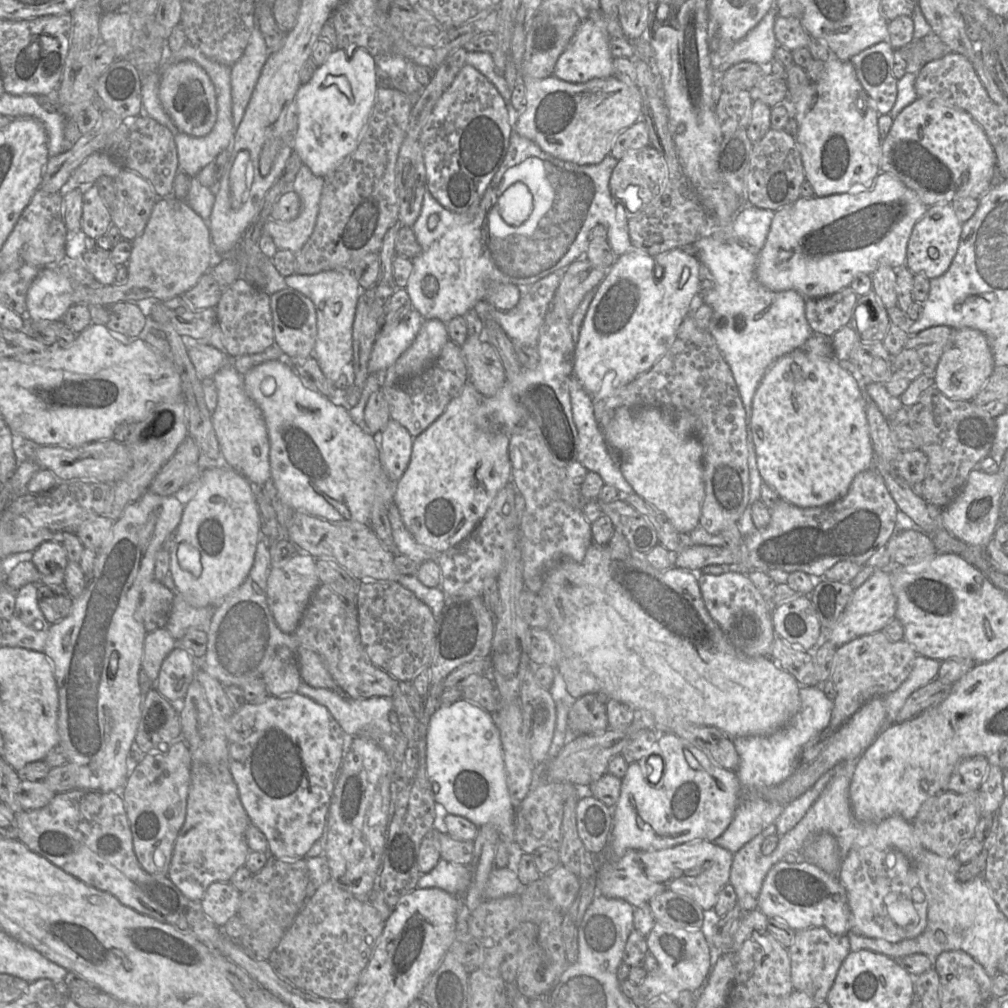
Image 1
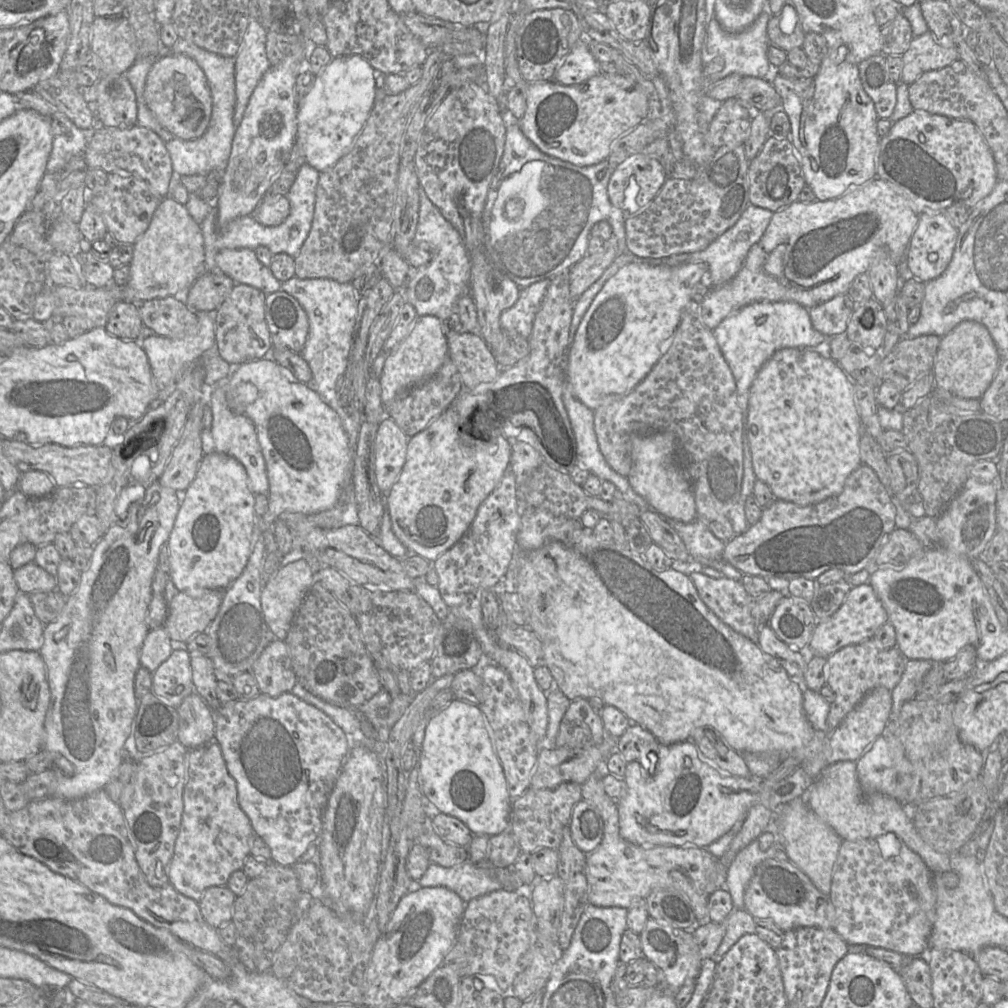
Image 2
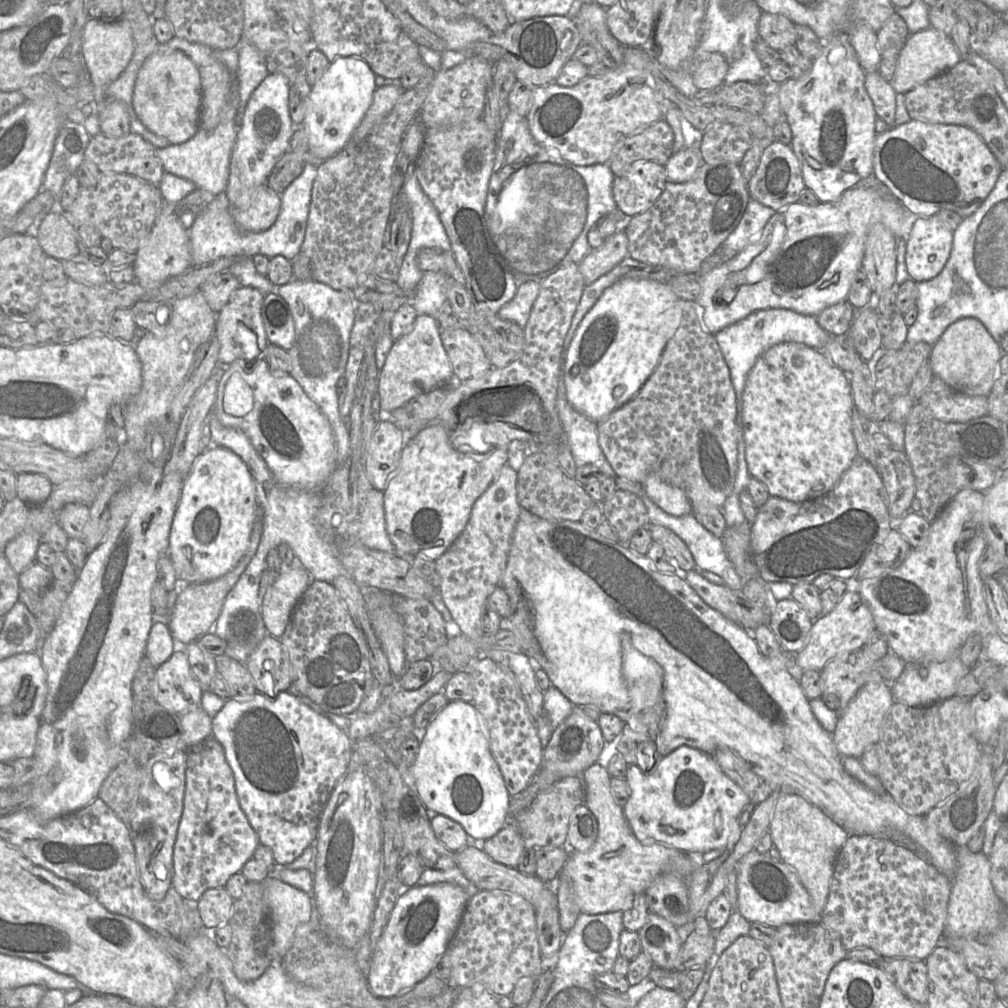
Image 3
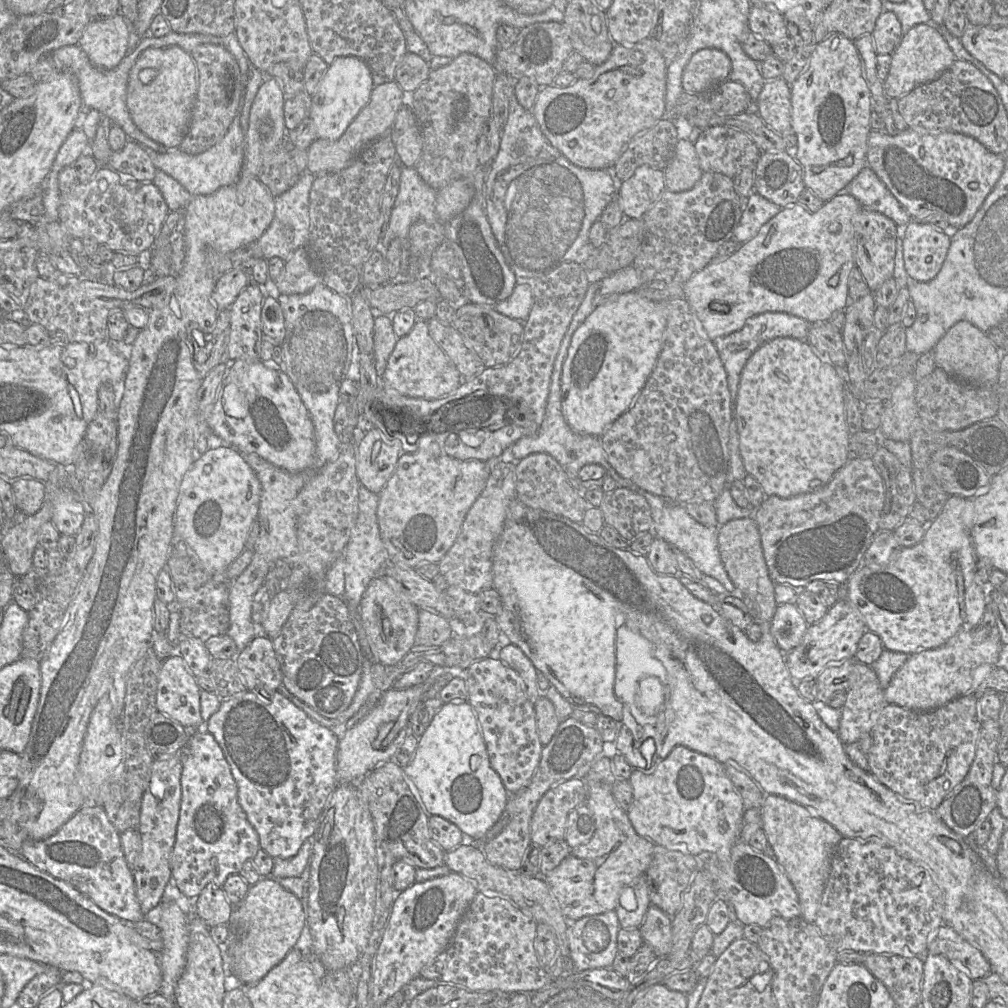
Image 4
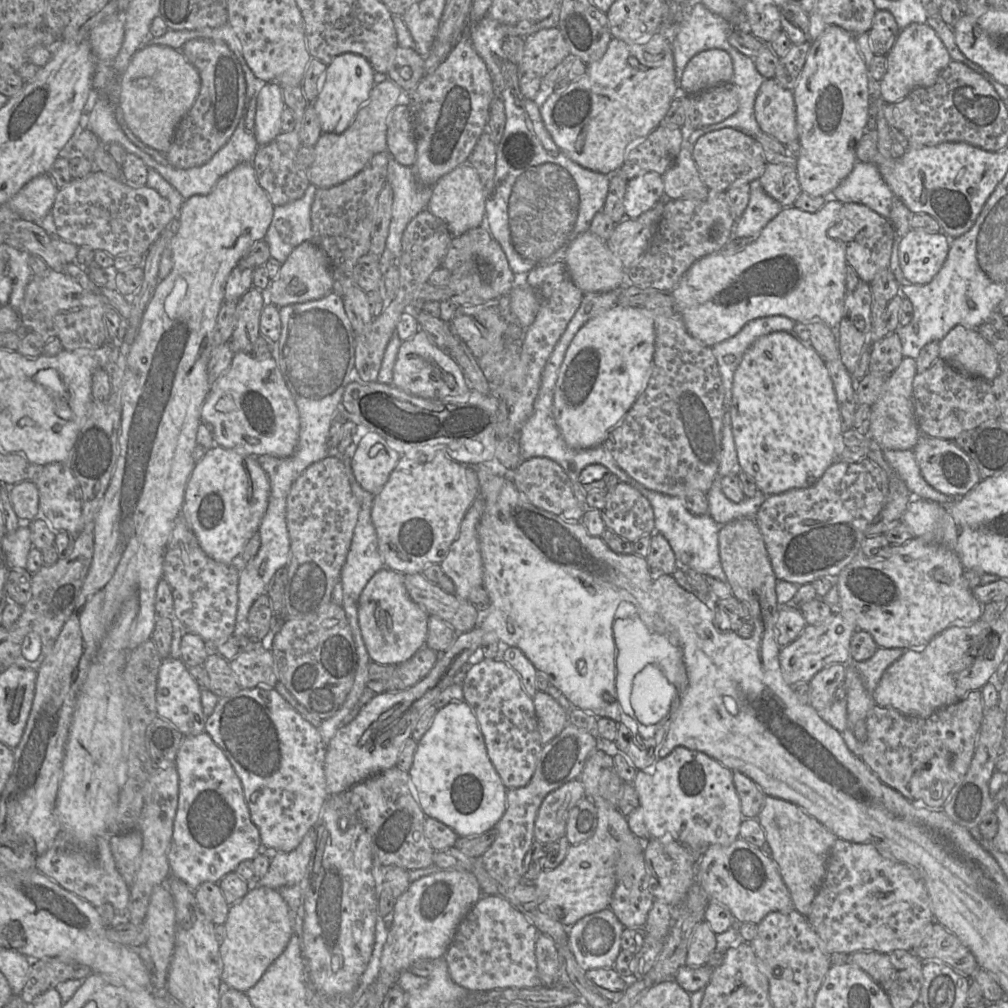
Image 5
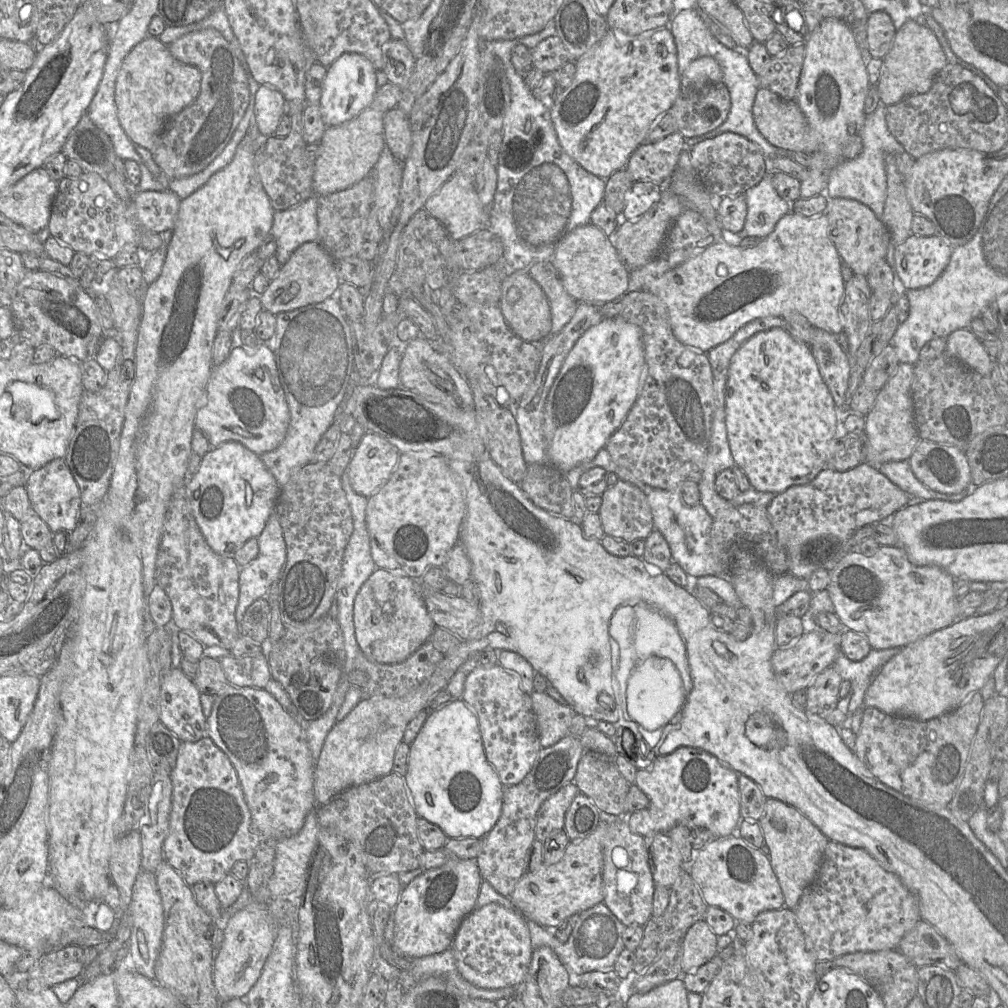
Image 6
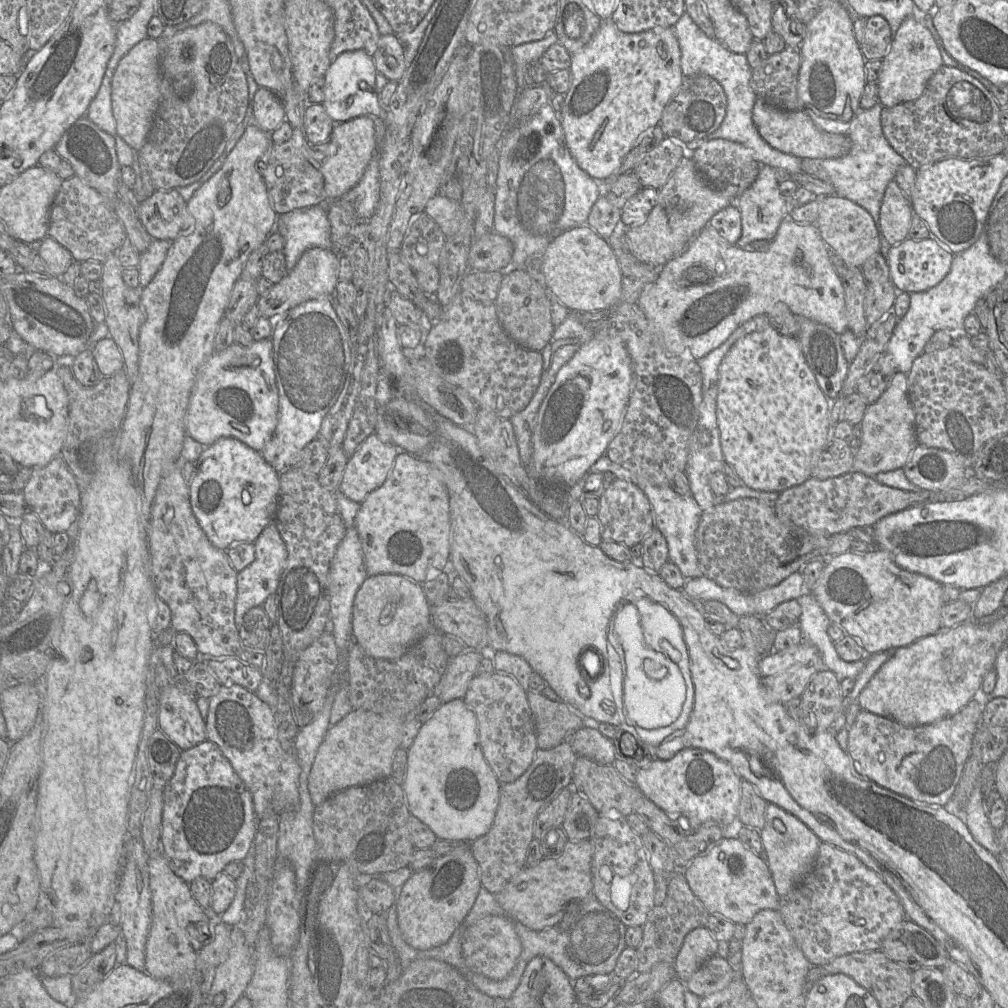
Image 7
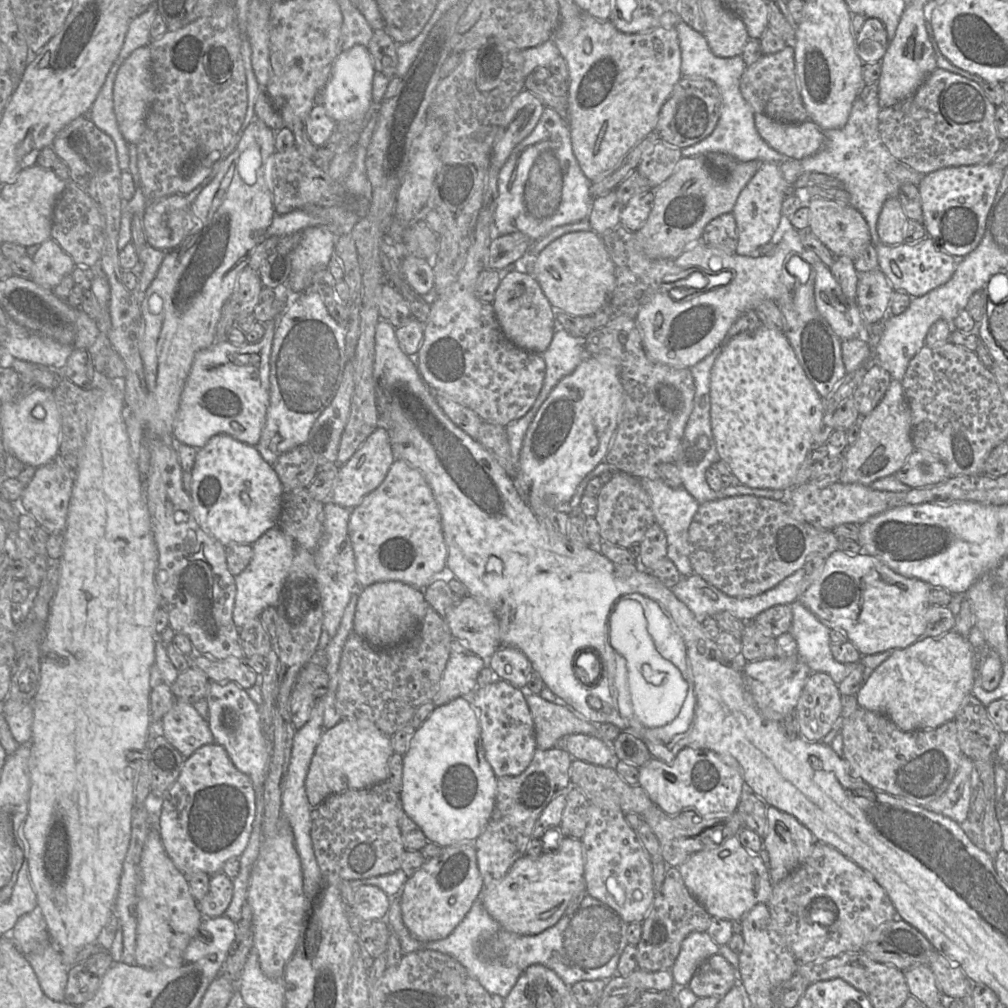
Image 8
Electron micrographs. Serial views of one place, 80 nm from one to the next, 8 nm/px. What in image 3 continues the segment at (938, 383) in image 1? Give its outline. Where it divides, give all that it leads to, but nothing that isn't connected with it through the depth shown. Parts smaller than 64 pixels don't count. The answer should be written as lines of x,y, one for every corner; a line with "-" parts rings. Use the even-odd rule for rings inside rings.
976,318
956,320
933,345
929,357
934,376
956,391
972,396
988,396
998,375
1001,348
985,326

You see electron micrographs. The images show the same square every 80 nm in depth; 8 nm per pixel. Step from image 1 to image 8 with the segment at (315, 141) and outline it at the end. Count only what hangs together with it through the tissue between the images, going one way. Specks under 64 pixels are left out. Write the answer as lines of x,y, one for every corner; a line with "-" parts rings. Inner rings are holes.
354,45
342,50
336,57
330,77
324,85
324,107
327,115
336,123
362,120
373,109
372,83
374,65
368,47

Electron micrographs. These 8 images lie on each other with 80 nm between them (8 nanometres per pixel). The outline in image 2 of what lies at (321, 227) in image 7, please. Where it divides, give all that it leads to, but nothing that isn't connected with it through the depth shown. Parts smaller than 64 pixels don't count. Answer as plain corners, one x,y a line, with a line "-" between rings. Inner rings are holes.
308,163
299,168
295,181
286,195
290,203
290,213
285,221
278,226
264,226
256,221
253,216
243,216
233,220
224,230
219,230
216,223
216,208
213,202
211,211
200,224
204,238
207,270
216,270
214,257
222,249
249,248
255,250
259,246
265,246
273,255
286,253
295,258
310,233
319,175
320,172

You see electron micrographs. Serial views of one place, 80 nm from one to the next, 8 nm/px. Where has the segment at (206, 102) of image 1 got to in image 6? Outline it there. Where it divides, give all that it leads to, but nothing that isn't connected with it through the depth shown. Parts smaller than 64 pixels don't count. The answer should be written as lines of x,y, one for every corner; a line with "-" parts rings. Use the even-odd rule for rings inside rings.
148,36
125,57
116,79
115,103
120,124
133,143
154,150
166,122
192,104
200,88
200,71
176,60
167,45

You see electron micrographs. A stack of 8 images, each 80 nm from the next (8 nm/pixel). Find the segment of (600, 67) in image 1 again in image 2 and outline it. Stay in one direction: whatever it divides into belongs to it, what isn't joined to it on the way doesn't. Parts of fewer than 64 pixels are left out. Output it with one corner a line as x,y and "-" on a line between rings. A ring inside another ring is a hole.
580,39
575,43
569,54
561,62
554,74
554,81
564,86
580,84
600,74
600,63
594,58
586,39

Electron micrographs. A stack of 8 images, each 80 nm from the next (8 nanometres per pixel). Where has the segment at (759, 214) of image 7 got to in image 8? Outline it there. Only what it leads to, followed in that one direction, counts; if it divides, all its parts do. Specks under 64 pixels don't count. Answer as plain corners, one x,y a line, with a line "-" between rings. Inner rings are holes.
771,162
761,163
755,175
741,191
733,208
738,244
736,253
741,256
751,256
751,253
769,241
774,240
784,227
781,213
784,201
784,191
789,184
785,181
779,165

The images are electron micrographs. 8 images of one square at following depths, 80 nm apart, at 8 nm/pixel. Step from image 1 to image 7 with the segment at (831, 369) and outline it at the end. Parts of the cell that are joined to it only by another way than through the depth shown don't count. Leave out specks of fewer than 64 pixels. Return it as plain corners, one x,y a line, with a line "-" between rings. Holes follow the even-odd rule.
769,326
739,338
723,359
719,368
719,384
717,396
717,420
720,432
721,449
724,460
731,465
743,480
744,485
757,491
781,493
786,489
800,485
811,477
812,460
814,454
828,439
828,408
830,401
820,390
816,379
809,368
796,336
786,336

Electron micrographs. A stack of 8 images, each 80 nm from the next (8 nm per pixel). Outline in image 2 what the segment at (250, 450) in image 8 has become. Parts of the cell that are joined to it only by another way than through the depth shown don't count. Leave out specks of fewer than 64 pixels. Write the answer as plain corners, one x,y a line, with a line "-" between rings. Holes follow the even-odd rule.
213,451
203,455
197,474
186,488
184,502
168,539
170,578
179,591
227,589
243,572
251,554
255,524
255,495
248,487
245,467
236,458

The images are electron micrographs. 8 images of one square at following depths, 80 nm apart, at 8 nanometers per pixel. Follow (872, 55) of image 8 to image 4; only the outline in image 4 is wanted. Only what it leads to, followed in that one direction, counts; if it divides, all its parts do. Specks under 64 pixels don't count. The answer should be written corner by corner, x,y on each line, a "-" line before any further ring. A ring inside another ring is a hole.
883,11
880,14
871,34
877,54
891,55
903,37
897,16
889,11

